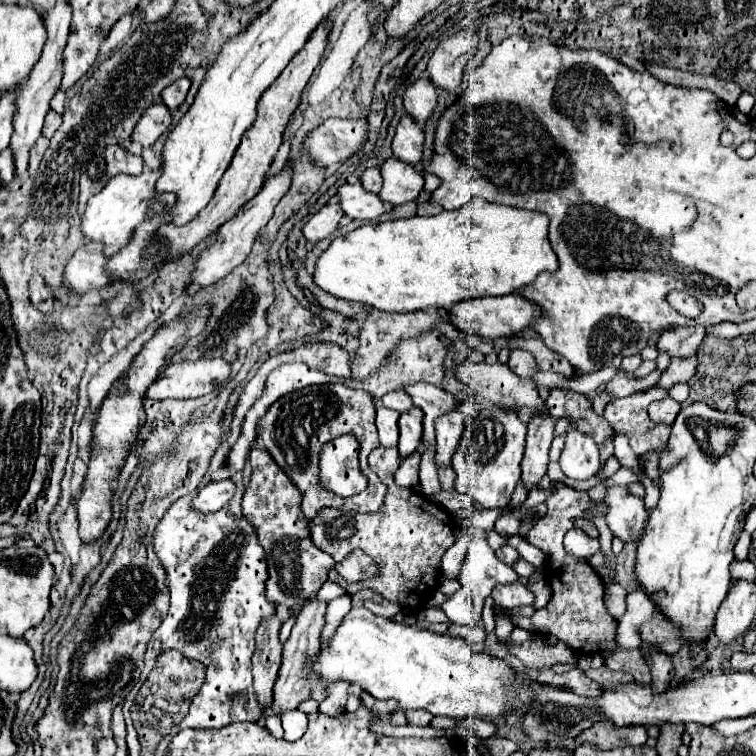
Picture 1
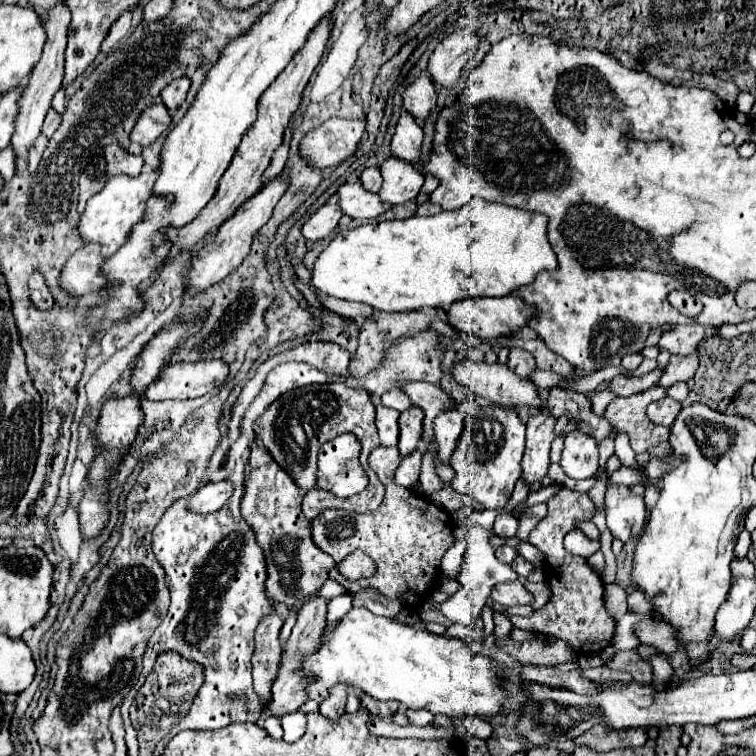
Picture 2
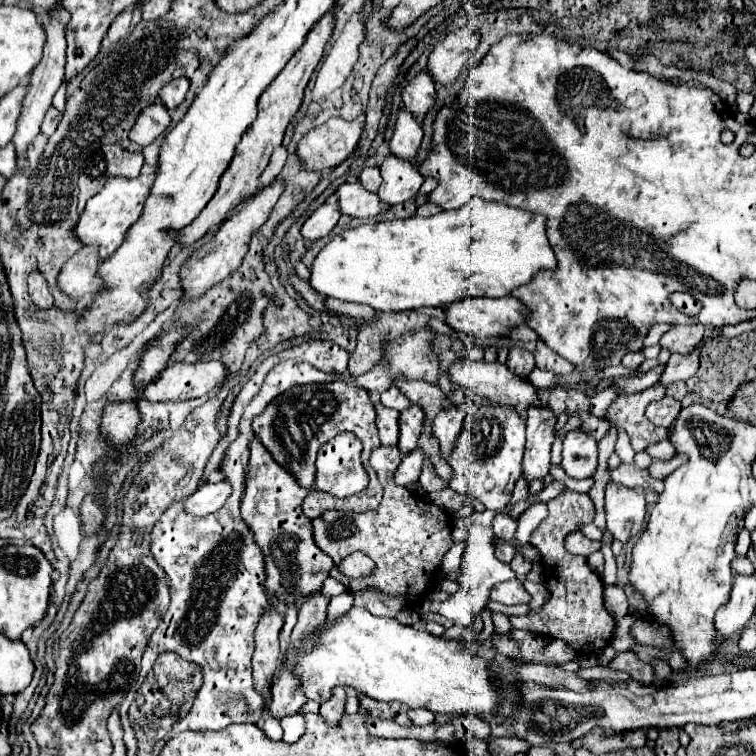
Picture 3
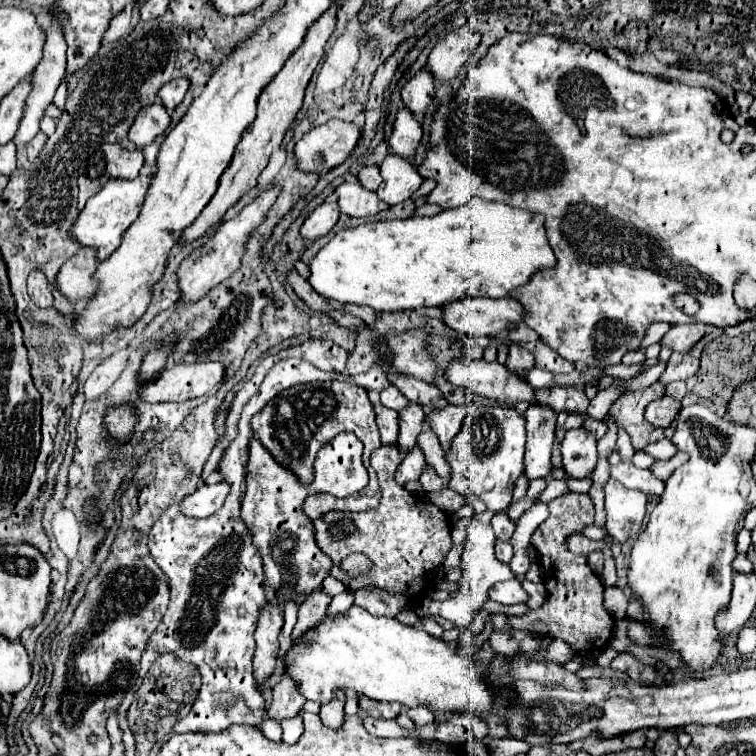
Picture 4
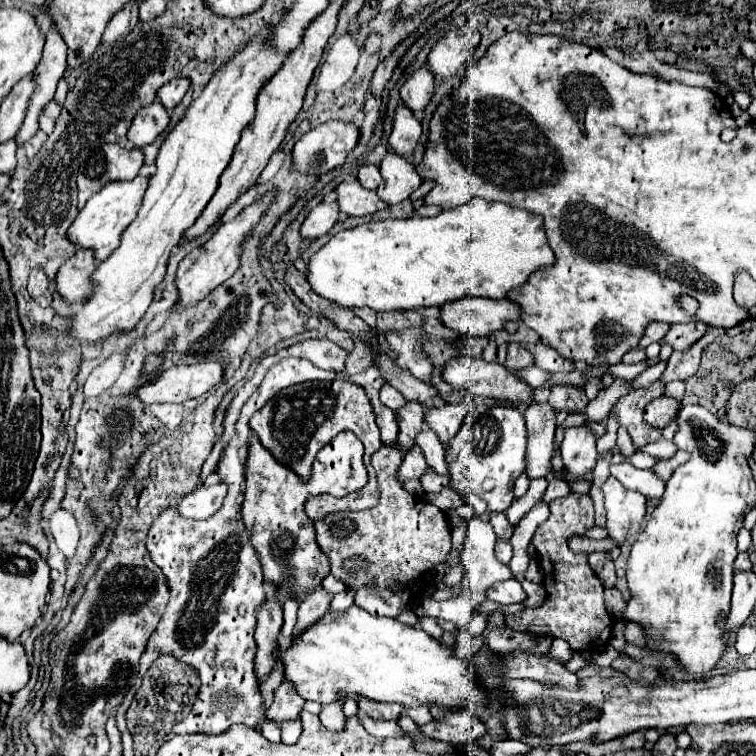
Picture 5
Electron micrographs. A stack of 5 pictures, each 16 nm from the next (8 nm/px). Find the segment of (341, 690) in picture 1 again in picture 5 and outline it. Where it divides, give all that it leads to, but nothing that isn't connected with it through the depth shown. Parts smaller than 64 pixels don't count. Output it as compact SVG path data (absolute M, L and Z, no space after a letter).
M344 700L322 706L322 711L319 715L322 725L331 730L338 732L344 728L345 716L342 712Z

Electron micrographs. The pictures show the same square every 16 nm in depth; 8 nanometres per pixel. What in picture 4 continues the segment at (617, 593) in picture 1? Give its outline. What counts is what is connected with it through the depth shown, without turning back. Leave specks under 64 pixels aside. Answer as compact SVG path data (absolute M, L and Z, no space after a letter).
M616 586L607 587L604 590L604 605L609 614L616 620L625 616L628 600L622 590Z

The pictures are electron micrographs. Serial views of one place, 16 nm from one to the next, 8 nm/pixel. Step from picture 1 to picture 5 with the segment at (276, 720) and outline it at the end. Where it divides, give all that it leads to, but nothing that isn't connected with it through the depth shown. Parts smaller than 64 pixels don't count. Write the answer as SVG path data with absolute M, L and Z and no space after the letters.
M268 720L264 722L264 726L260 728L262 736L268 740L268 742L280 742L281 741L281 732L278 730L276 724L268 724Z

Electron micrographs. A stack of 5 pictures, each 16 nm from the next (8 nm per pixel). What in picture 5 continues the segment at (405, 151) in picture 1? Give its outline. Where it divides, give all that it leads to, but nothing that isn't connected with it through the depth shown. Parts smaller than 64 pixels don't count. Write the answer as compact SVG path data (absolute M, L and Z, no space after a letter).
M398 104L396 112L394 112L392 134L388 138L390 148L400 156L410 156L420 134L422 134L422 128L420 128L420 122L416 120L416 116L412 114L412 110L406 108L404 104Z

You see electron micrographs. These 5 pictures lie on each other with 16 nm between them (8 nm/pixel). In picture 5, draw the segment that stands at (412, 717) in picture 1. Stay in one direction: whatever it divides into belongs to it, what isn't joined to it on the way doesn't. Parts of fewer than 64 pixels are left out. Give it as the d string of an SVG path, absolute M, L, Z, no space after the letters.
M420 706L420 708L412 708L412 710L406 710L406 714L408 714L412 720L416 720L420 726L422 726L422 724L426 724L428 720L432 720L432 714L430 714L428 706Z

